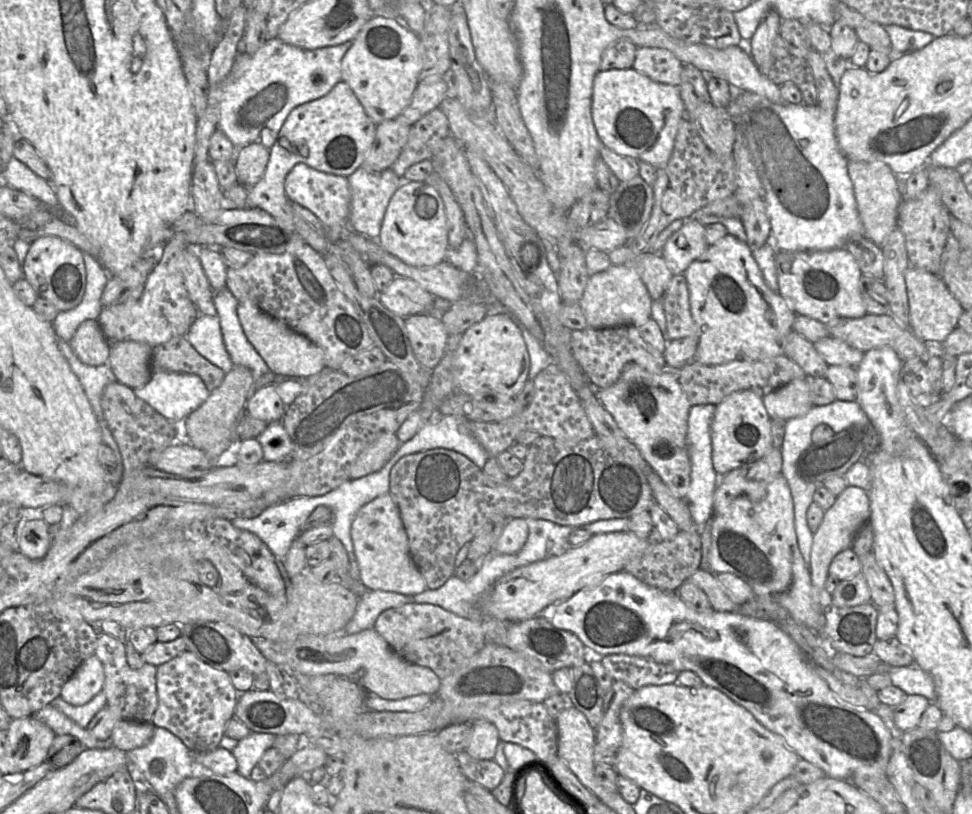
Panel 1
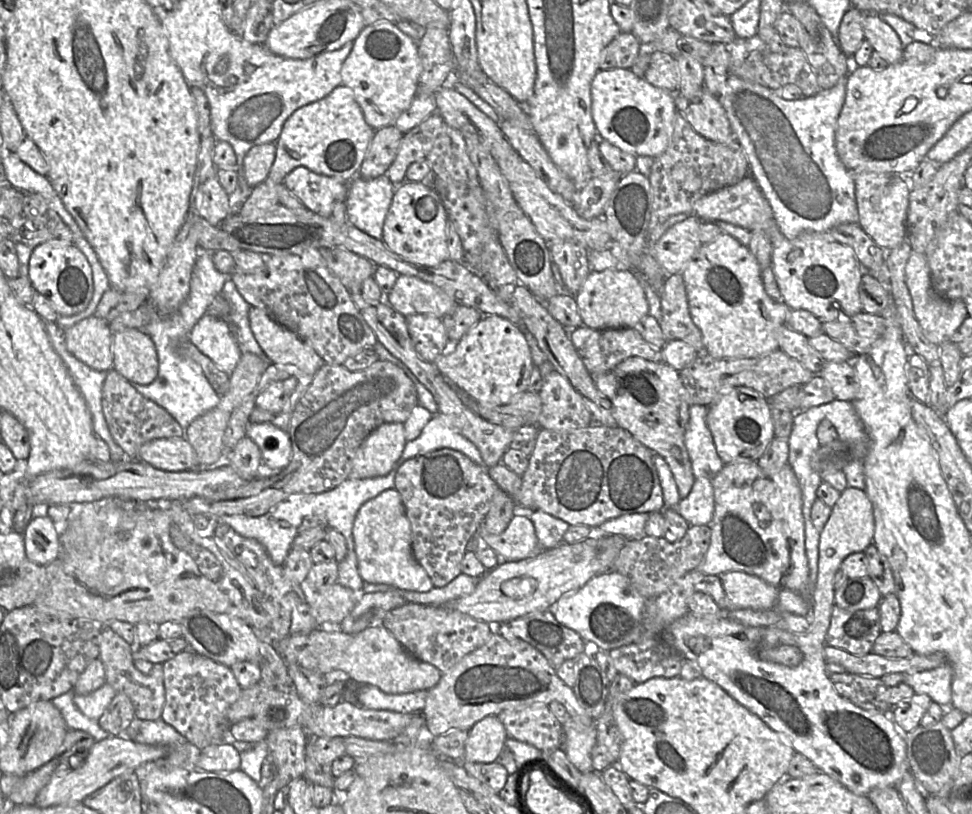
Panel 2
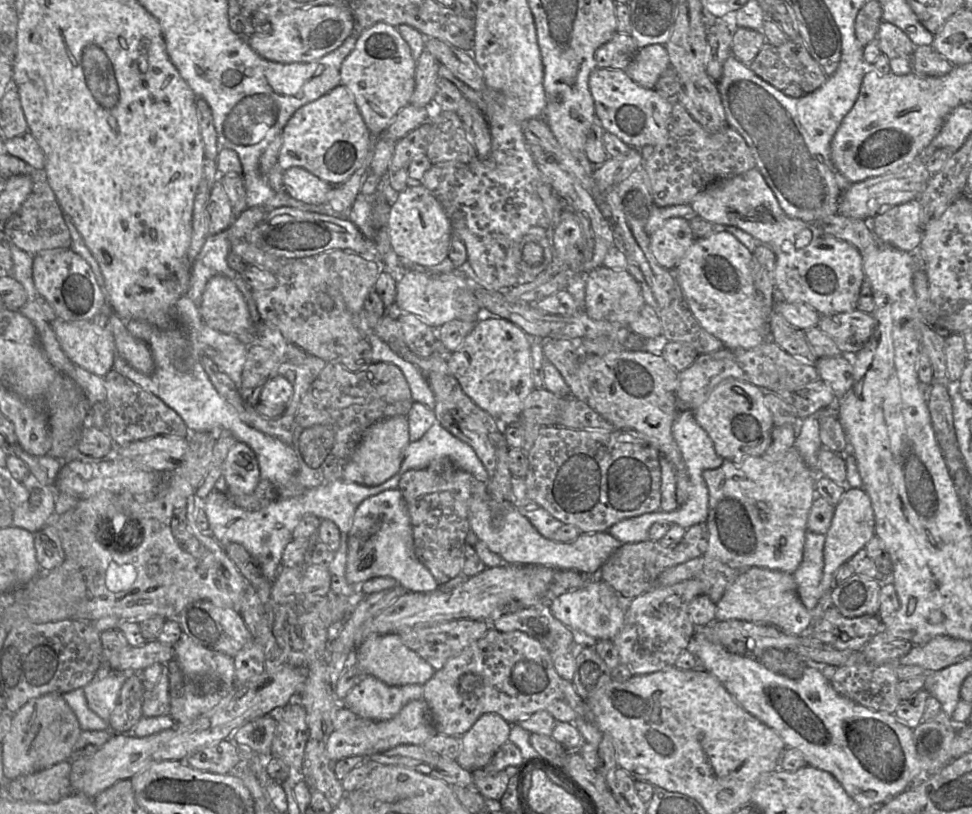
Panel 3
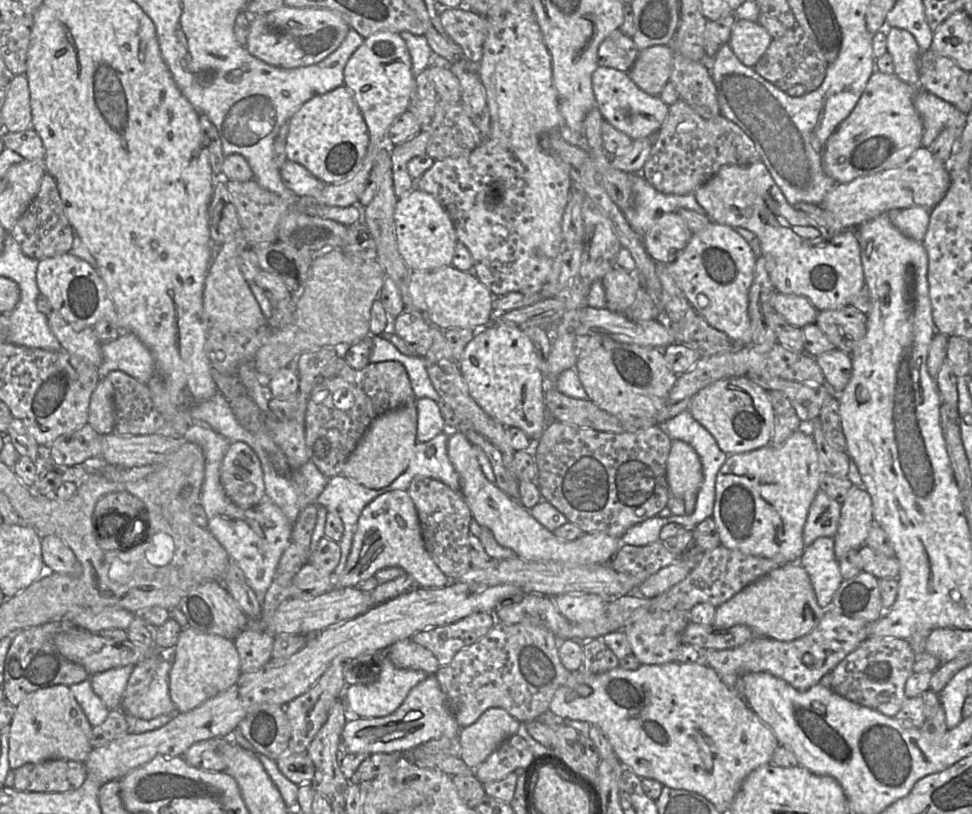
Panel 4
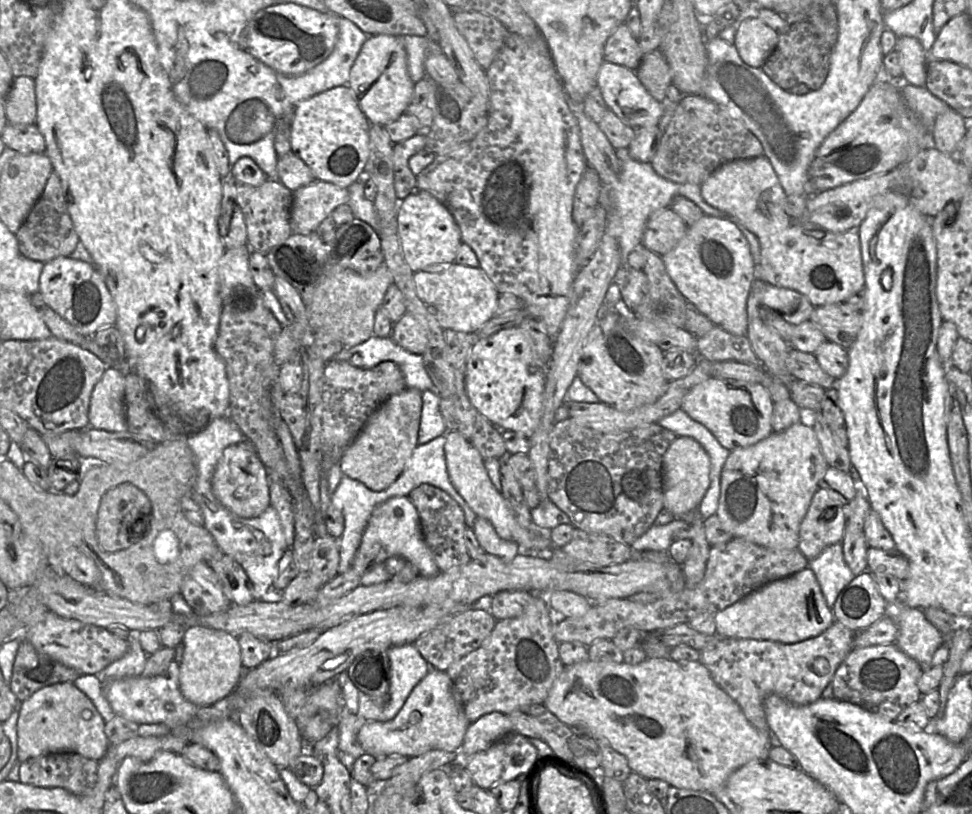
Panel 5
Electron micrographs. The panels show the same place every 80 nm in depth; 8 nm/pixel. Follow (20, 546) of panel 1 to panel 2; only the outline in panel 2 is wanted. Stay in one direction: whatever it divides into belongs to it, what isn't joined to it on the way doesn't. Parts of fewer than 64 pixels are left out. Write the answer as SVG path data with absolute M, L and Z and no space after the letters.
M48 516L33 517L22 535L26 559L46 565L59 556L60 534L56 523Z

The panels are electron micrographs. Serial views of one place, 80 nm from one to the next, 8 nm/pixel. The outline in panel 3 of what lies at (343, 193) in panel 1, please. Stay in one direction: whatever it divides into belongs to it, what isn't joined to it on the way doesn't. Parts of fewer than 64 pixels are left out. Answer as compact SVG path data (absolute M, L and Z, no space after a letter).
M290 167L283 171L285 191L294 199L306 204L326 204L332 185L321 180L303 167Z

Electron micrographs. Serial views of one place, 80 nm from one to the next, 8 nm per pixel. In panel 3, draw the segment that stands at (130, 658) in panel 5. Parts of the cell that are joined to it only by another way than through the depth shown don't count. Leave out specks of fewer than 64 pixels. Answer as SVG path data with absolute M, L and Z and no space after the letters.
M106 671L101 675L96 675L84 687L89 708L107 721L118 701L126 679L127 676L124 672Z

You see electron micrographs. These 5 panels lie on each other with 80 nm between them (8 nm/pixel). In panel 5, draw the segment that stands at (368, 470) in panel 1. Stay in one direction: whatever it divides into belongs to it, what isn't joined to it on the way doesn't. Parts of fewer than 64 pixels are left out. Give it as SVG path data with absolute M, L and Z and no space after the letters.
M406 388L389 397L368 417L354 441L343 452L339 465L344 476L357 480L373 491L388 488L401 475L418 445L422 392Z

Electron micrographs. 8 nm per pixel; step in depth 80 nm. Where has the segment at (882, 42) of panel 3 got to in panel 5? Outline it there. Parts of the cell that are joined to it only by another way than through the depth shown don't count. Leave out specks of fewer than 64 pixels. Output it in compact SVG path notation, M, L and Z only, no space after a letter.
M910 36L898 37L894 50L899 54L903 82L925 87L928 53L920 42Z

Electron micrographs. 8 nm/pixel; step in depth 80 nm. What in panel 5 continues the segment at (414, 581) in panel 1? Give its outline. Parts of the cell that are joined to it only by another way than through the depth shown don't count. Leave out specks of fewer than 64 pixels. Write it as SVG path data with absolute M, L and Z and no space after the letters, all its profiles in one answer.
M409 496L392 497L373 510L350 567L321 586L313 603L327 605L341 598L360 585L361 577L369 568L393 556L413 564L420 576L433 577L441 572L425 542L419 515Z

